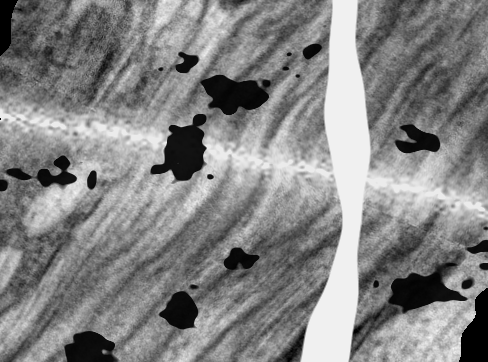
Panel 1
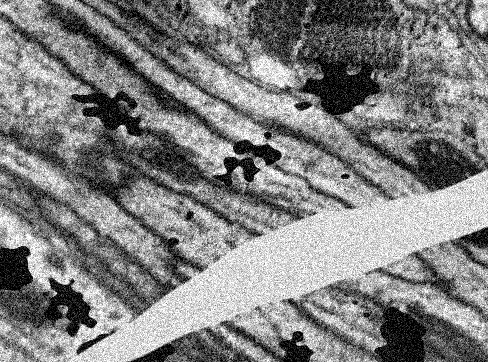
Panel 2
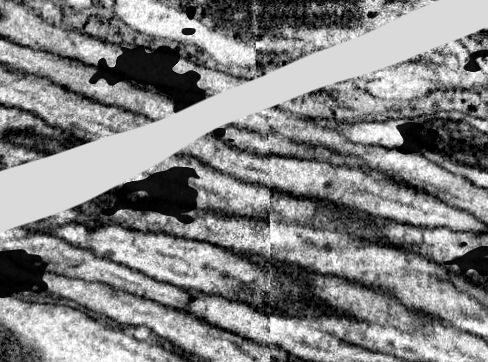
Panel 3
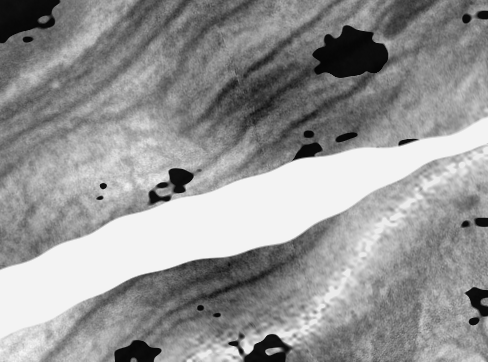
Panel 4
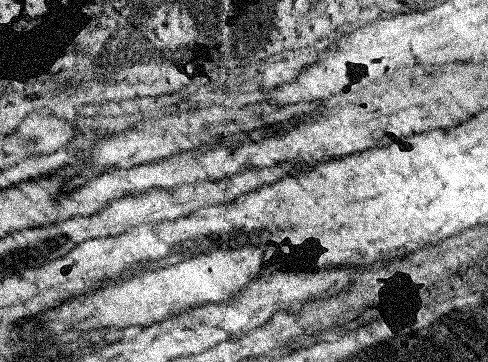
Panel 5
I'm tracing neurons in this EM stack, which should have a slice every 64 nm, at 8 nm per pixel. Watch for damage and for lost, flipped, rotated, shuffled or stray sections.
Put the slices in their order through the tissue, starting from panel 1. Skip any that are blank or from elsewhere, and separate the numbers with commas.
1, 3, 2, 4, 5

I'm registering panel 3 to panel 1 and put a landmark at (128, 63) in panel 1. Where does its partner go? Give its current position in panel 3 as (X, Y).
(308, 42)

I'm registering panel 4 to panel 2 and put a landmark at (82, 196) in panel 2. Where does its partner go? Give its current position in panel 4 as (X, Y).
(83, 119)

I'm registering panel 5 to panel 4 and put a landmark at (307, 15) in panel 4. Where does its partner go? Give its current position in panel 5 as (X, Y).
(137, 286)

